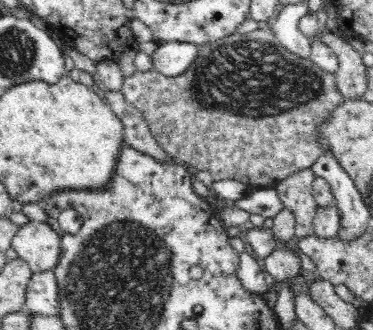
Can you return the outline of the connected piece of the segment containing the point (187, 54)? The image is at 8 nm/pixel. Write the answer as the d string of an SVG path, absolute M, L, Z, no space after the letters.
M162 42L152 57L157 72L165 76L179 76L197 61L199 47L188 42Z

